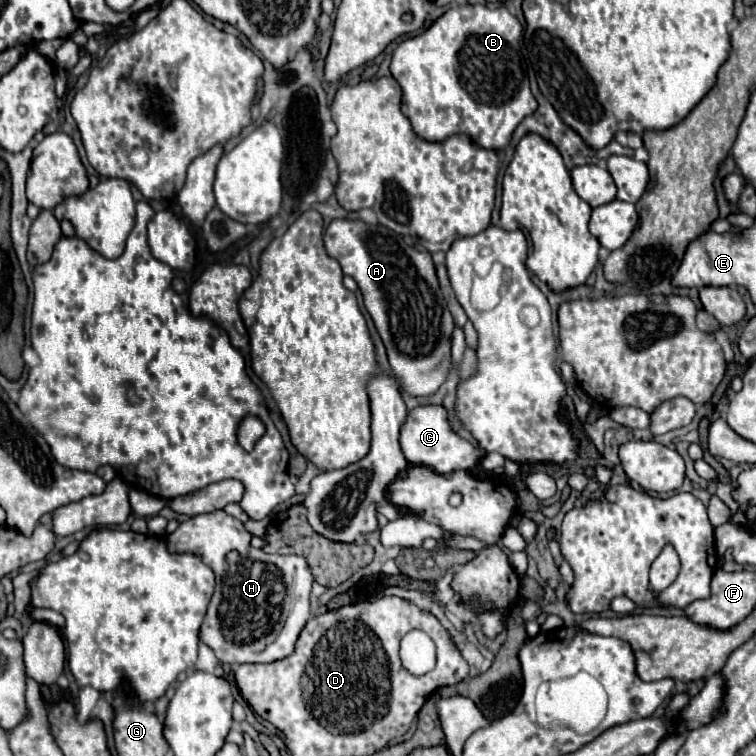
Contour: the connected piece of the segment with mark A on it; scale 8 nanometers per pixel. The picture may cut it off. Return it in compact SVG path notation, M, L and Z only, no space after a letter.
M332 220L324 232L326 252L338 260L344 274L352 276L362 292L364 306L374 320L374 326L384 340L390 368L400 380L402 390L412 396L432 396L444 382L450 372L450 342L454 332L454 320L446 306L446 300L440 296L438 276L434 262L428 252L418 252L408 246L404 238L382 224L366 224L362 220Z

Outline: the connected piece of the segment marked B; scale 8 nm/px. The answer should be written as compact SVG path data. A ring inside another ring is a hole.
M462 4L448 8L422 34L402 40L392 54L390 72L402 86L402 110L410 118L414 132L424 140L436 142L448 138L450 128L458 128L478 146L502 150L522 118L534 114L538 106L520 68L520 36L520 22L504 6L492 10L482 4Z

